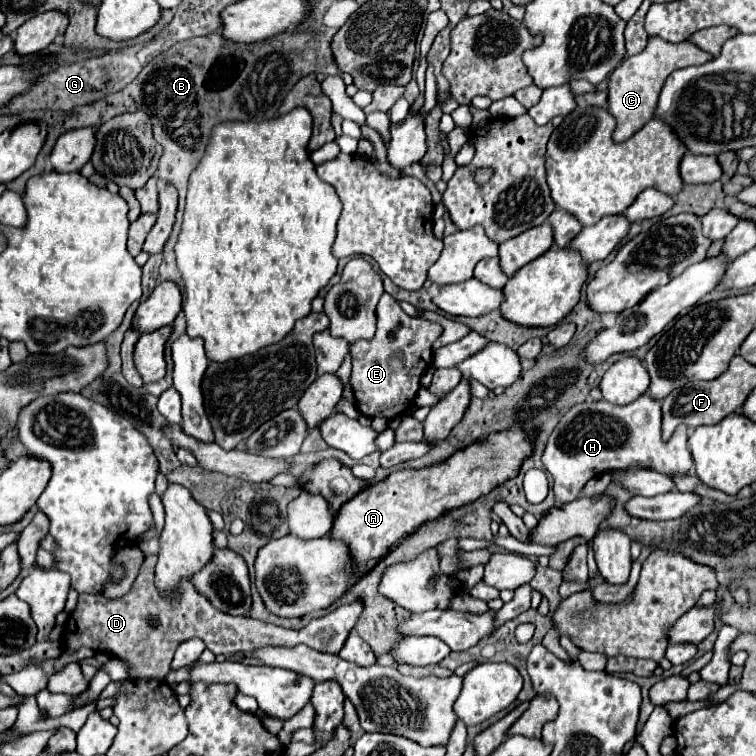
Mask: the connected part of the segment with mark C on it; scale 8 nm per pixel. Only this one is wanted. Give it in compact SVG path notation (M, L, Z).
M649 38L647 48L639 56L629 56L617 66L609 78L609 106L607 110L615 116L617 128L613 132L615 142L629 140L635 132L639 132L653 116L659 100L659 92L663 88L663 82L673 70L687 68L687 66L699 66L703 62L709 62L713 56L697 48L693 42L679 42L671 44L661 38Z

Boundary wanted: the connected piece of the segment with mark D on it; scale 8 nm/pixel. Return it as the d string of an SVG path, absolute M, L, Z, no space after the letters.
M147 556L141 572L125 598L107 600L103 594L79 594L77 610L69 616L65 628L65 644L67 650L75 650L79 646L89 646L95 652L109 652L119 660L129 662L131 678L145 680L165 680L171 670L171 660L177 646L189 638L201 638L205 646L215 654L231 656L235 652L253 652L265 646L297 646L305 644L317 652L339 654L343 648L351 628L359 620L363 610L361 602L353 602L349 606L341 606L335 612L311 620L305 628L291 630L275 624L265 624L261 620L253 620L247 616L229 616L211 606L211 602L195 590L193 584L183 584L183 592L179 596L163 598L159 596L153 576L155 576L155 556Z

